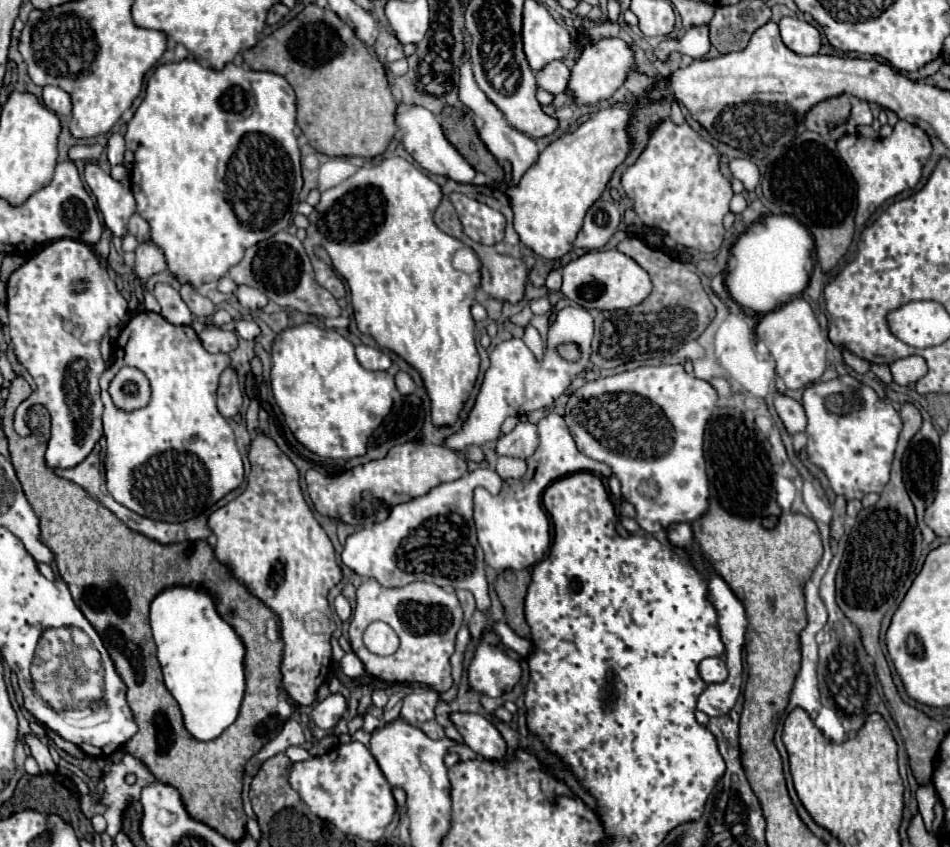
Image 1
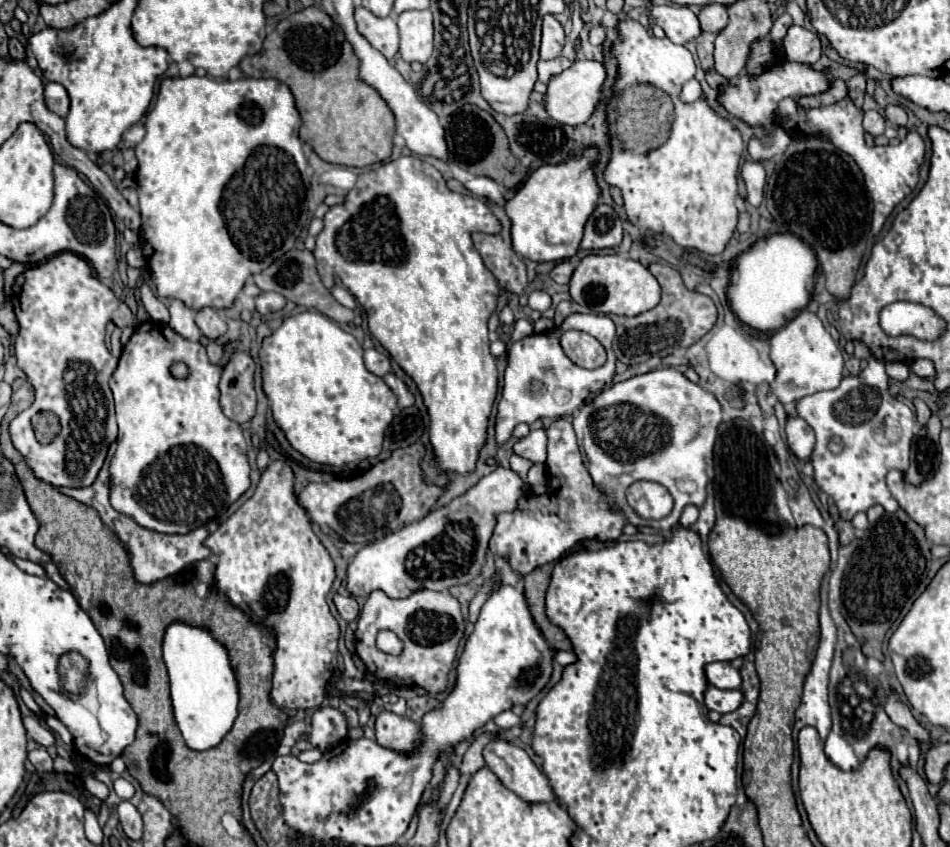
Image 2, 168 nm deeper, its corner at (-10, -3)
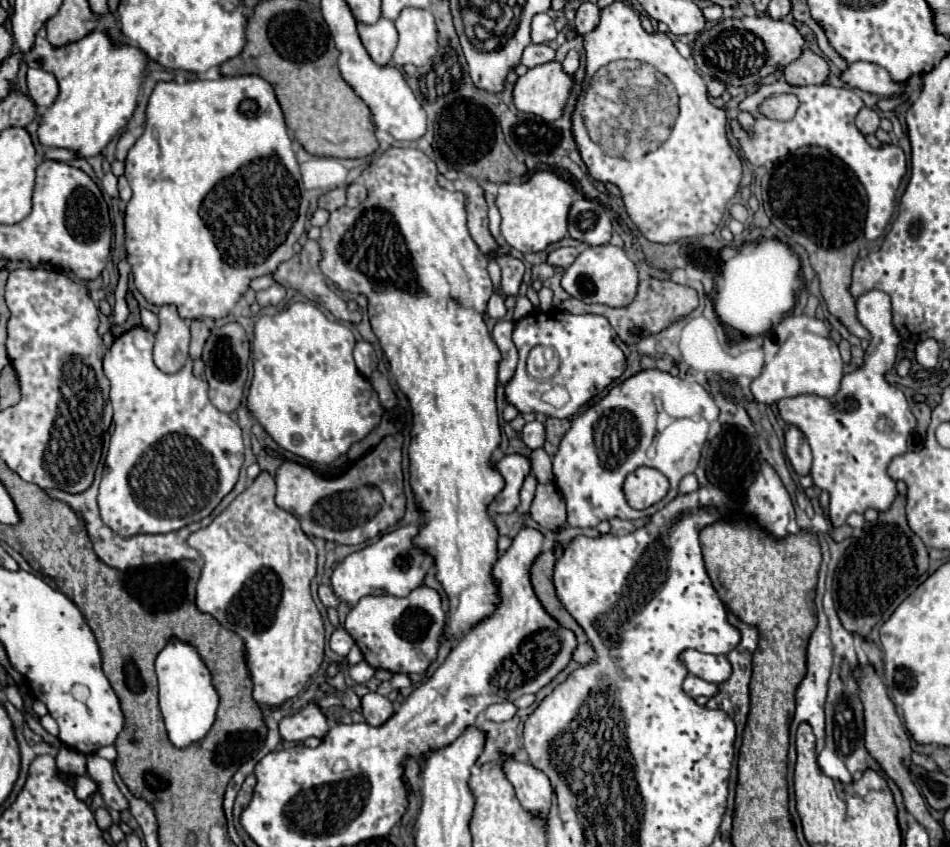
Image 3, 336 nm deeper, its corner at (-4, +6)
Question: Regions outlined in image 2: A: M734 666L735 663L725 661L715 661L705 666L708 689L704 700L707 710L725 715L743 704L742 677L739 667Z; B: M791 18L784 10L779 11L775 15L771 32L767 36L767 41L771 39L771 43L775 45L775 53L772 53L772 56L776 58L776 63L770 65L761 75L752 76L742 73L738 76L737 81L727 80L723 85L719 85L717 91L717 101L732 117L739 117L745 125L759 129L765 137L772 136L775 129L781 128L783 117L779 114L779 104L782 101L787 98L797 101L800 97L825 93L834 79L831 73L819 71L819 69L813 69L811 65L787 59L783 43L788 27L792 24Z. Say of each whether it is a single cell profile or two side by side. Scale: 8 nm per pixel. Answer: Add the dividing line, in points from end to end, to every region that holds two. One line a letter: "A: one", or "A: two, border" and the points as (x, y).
A: two, border (708, 684), (710, 683), (723, 689), (739, 688)
B: one

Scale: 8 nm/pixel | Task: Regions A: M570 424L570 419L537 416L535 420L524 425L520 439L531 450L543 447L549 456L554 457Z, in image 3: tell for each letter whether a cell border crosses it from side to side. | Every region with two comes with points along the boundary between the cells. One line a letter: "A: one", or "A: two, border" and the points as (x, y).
A: two, border (543, 418), (545, 439), (542, 446)

